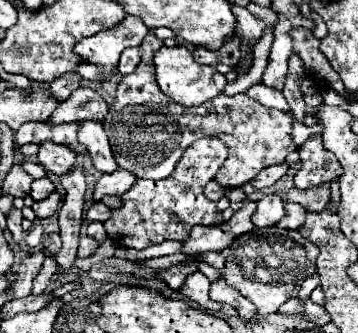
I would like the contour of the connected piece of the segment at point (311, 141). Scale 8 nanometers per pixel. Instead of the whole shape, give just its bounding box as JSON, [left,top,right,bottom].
[295,135,341,189]

